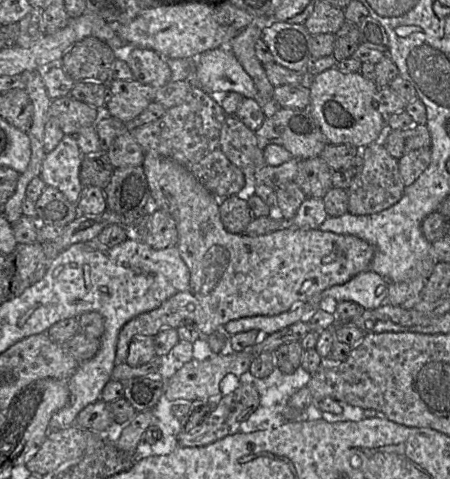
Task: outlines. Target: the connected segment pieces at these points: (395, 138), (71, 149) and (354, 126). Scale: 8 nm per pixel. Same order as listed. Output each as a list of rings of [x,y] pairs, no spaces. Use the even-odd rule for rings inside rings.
[[[414,124],[406,130],[392,130],[383,145],[398,160],[413,150],[430,148],[431,135],[425,124]]]
[[[65,135],[54,150],[46,153],[39,177],[77,204],[83,189],[79,179],[83,157],[75,136]]]
[[[332,67],[313,76],[309,81],[309,89],[308,109],[328,143],[363,149],[378,139],[385,125],[385,116],[373,106],[374,95],[378,91],[376,83],[359,72],[343,73]]]

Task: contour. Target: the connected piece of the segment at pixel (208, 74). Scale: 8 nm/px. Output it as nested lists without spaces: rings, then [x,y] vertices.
[[[229,48],[208,50],[194,59],[196,77],[203,90],[236,92],[255,100],[258,90]]]

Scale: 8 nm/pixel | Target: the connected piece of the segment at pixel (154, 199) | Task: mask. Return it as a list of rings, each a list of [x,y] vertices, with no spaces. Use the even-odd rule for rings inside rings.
[[[146,153],[145,159],[142,163],[142,167],[144,169],[151,192],[151,207],[168,213],[175,221],[176,229],[178,232],[178,242],[176,247],[179,250],[181,258],[183,259],[190,271],[190,286],[187,291],[180,292],[171,296],[159,307],[149,312],[139,314],[138,316],[132,318],[130,321],[123,325],[118,335],[115,365],[126,362],[129,344],[135,337],[154,337],[162,329],[177,329],[178,327],[184,325],[194,327],[198,330],[201,336],[209,336],[217,330],[223,330],[224,325],[231,320],[252,316],[278,315],[290,311],[299,304],[303,304],[309,301],[314,295],[319,294],[322,291],[331,288],[332,286],[345,284],[356,275],[367,271],[373,259],[374,247],[368,242],[352,235],[335,234],[332,232],[321,231],[319,229],[302,229],[297,227],[290,227],[290,225],[285,226],[284,228],[281,228],[274,232],[259,236],[248,236],[246,234],[230,233],[224,228],[220,218],[220,199],[210,193],[184,166],[170,158],[159,155],[158,153]]]

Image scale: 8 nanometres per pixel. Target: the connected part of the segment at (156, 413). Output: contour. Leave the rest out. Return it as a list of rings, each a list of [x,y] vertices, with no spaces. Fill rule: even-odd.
[[[163,395],[151,410],[153,424],[160,429],[160,438],[155,444],[149,444],[143,439],[132,454],[133,462],[153,456],[167,455],[178,447],[177,436],[182,431],[181,422],[171,411],[172,402]]]

